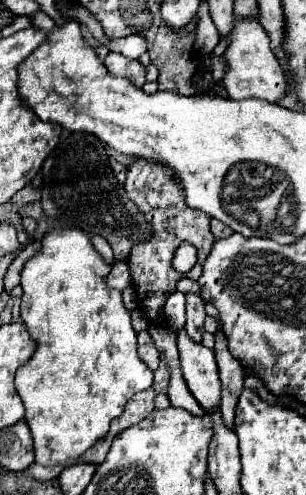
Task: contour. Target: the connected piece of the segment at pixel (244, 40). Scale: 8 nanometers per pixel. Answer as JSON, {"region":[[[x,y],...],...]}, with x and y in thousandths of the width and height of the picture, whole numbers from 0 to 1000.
{"region":[[[765,36],[765,53],[752,69],[732,73],[739,101],[725,109],[739,125],[732,145],[732,178],[758,202],[797,202],[797,198],[856,198],[869,206],[908,206],[935,190],[935,154],[928,141],[895,113],[882,97],[882,77],[869,61],[850,53],[837,36]]]}

